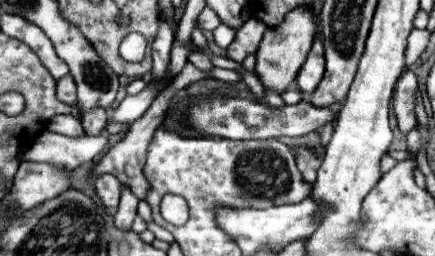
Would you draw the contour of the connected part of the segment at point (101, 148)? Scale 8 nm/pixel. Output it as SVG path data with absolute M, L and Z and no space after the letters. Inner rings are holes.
M42 131L40 137L26 149L26 153L20 153L20 161L42 161L42 163L52 163L56 167L64 169L76 169L78 165L86 161L94 161L108 149L108 135L100 137L66 137L58 135L54 131Z

